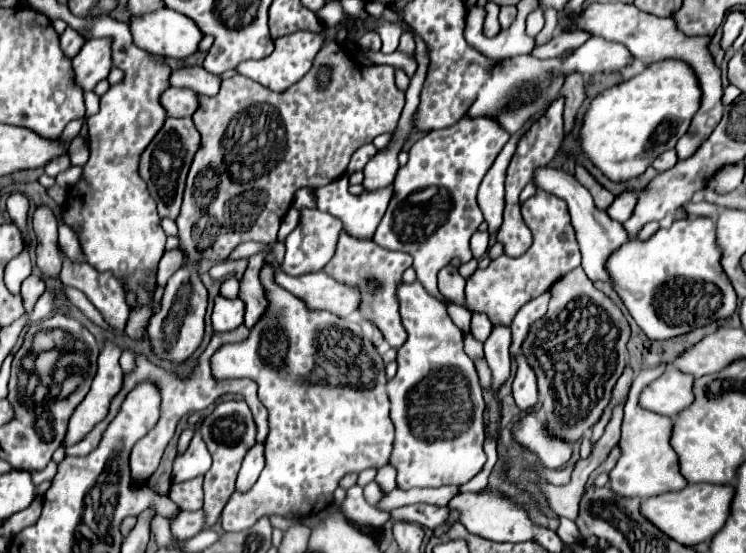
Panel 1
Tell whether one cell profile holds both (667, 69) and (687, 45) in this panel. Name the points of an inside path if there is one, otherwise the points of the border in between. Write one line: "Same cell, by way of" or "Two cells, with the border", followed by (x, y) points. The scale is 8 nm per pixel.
Two cells, with the border (648, 65), (672, 59), (685, 62), (690, 66), (698, 79), (698, 86), (700, 86), (701, 90), (700, 109), (692, 118)

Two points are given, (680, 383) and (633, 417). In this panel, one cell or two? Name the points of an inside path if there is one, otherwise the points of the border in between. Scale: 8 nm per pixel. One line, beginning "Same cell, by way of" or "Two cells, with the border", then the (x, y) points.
Two cells, with the border (664, 371), (659, 378), (651, 381), (642, 390), (642, 394), (639, 395), (638, 404), (642, 408), (650, 410), (650, 412), (669, 416)

